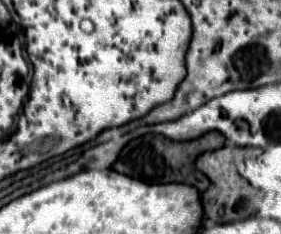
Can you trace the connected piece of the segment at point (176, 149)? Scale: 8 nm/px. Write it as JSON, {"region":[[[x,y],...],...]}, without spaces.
{"region":[[[207,132],[199,140],[189,140],[189,142],[171,142],[165,136],[147,134],[147,136],[141,136],[141,138],[135,138],[133,142],[129,142],[123,148],[123,152],[119,154],[113,168],[119,174],[125,174],[129,178],[137,178],[137,180],[143,180],[143,182],[153,182],[153,184],[183,182],[183,184],[195,186],[199,192],[205,192],[211,182],[205,174],[197,172],[195,160],[205,150],[217,150],[217,148],[223,148],[223,146],[225,146],[225,136],[219,134],[219,132]]]}

